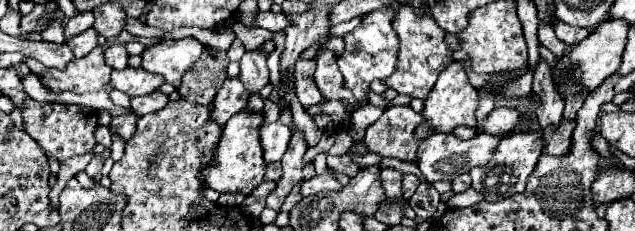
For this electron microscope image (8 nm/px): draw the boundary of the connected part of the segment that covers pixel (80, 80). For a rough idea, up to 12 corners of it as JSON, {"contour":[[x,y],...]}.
{"contour":[[104,48],[48,68],[38,78],[50,92],[110,92]]}

